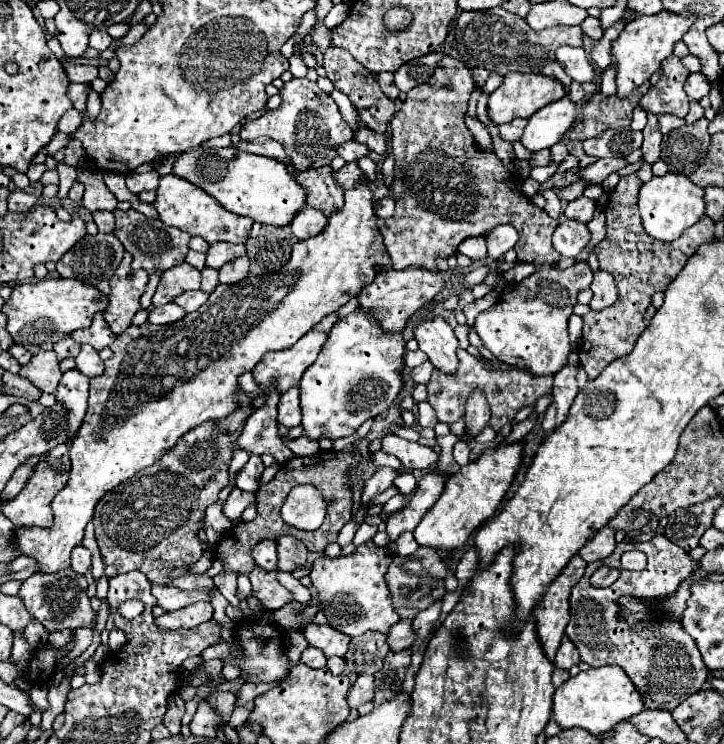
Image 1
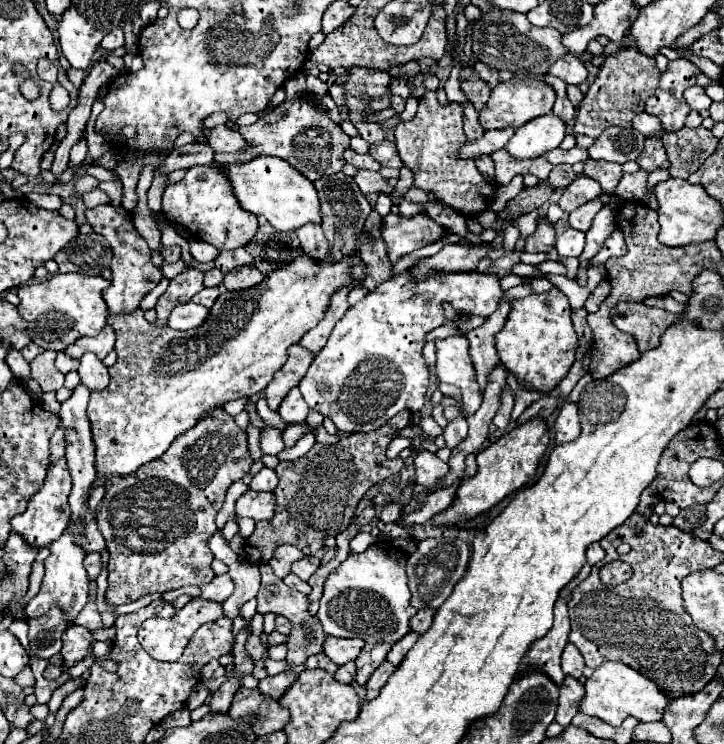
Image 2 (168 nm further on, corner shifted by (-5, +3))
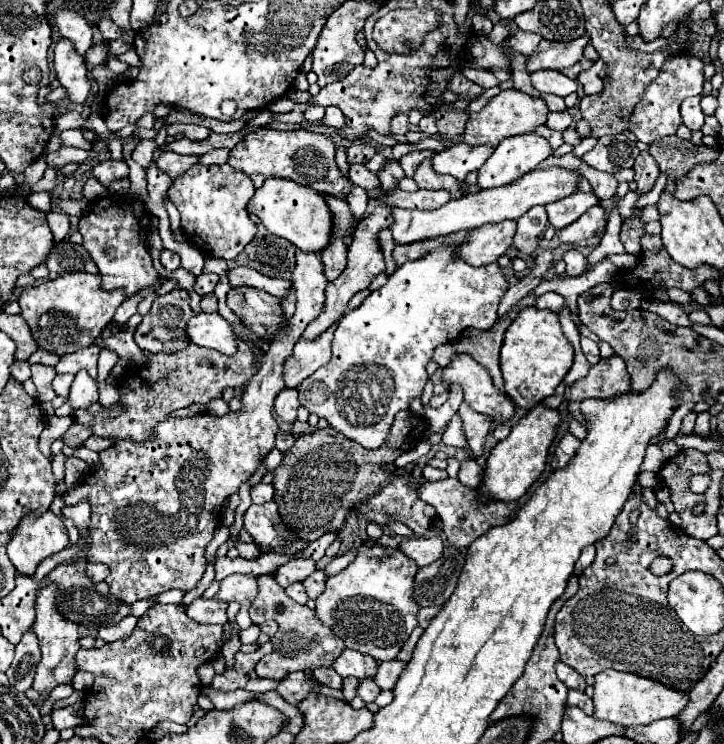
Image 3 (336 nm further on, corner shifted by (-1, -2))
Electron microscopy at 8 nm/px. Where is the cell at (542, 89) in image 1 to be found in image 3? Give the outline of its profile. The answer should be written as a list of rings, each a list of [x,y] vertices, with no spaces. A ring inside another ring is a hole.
[[[514,88],[502,90],[480,112],[470,114],[470,118],[466,122],[466,132],[462,138],[464,138],[464,142],[468,142],[472,146],[482,146],[482,144],[498,146],[498,142],[504,138],[534,132],[540,124],[546,122],[546,116],[548,116],[548,106],[544,104],[542,98],[532,98]]]

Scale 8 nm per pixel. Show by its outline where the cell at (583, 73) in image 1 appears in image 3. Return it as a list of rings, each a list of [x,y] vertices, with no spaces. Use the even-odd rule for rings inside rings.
[[[540,70],[532,74],[532,86],[542,94],[556,94],[560,98],[566,98],[578,88],[576,82],[572,82],[568,76],[554,70]]]

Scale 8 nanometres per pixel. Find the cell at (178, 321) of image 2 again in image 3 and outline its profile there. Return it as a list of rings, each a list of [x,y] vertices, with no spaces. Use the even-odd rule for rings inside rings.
[[[196,314],[188,322],[188,336],[194,344],[218,350],[226,356],[236,354],[236,336],[220,314]]]

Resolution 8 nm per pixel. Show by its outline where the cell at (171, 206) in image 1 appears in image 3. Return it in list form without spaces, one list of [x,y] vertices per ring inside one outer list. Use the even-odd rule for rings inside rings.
[[[230,164],[222,166],[192,166],[182,176],[178,176],[168,190],[170,202],[182,214],[182,228],[186,238],[200,246],[202,252],[234,260],[246,244],[256,236],[256,224],[250,220],[246,204],[254,196],[254,184],[240,170]]]

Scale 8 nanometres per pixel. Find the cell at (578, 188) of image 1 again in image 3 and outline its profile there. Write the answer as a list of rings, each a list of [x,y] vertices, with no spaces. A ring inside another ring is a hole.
[[[576,190],[576,194],[570,194],[570,198],[562,198],[560,202],[554,202],[554,204],[546,206],[548,222],[556,230],[562,230],[568,224],[572,224],[574,220],[578,220],[588,208],[592,208],[596,204],[598,204],[598,198],[592,192],[584,194],[584,192]]]

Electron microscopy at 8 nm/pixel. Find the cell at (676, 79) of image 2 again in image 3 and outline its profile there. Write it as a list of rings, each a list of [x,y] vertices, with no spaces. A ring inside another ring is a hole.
[[[684,50],[676,58],[666,60],[664,66],[660,68],[658,78],[650,86],[646,86],[648,90],[644,90],[642,100],[636,104],[630,116],[630,132],[640,142],[646,142],[646,144],[652,144],[664,136],[676,134],[678,126],[682,124],[682,118],[680,118],[682,100],[686,100],[688,96],[698,96],[702,92],[702,84],[704,84],[704,64],[700,58]]]

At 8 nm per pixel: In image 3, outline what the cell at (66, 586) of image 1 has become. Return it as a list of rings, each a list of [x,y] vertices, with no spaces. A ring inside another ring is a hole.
[[[28,632],[18,642],[16,654],[14,654],[14,662],[6,670],[6,676],[8,676],[10,684],[18,692],[26,692],[32,686],[38,660],[40,660],[40,646],[36,642],[36,634],[34,632]]]

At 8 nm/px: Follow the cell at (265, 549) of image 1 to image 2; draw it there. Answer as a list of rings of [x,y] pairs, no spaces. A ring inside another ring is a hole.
[[[280,545],[276,551],[274,551],[274,557],[270,559],[270,567],[274,569],[274,573],[284,579],[288,573],[290,573],[290,565],[292,561],[298,561],[302,557],[300,549],[292,547],[292,545]]]

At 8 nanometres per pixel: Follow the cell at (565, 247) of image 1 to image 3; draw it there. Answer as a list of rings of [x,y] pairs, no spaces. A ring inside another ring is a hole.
[[[568,250],[564,254],[564,262],[566,262],[566,276],[580,276],[588,268],[588,260],[580,250]]]

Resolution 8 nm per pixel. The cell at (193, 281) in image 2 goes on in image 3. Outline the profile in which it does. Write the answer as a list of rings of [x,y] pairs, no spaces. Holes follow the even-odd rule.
[[[172,290],[164,296],[158,296],[150,308],[150,312],[142,318],[134,332],[134,342],[150,352],[150,354],[160,354],[160,352],[180,352],[190,344],[186,324],[194,316],[190,308],[190,296],[186,290]]]

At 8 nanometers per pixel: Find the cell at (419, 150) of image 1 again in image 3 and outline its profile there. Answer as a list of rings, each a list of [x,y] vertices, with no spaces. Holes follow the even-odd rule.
[[[424,160],[424,162],[416,168],[416,172],[414,172],[412,178],[416,180],[416,184],[418,184],[420,188],[426,188],[426,190],[440,190],[440,188],[444,188],[444,190],[448,190],[454,198],[460,198],[460,196],[462,196],[462,190],[458,188],[458,180],[452,178],[452,176],[436,174],[436,172],[432,170],[432,166],[430,166],[430,160]]]

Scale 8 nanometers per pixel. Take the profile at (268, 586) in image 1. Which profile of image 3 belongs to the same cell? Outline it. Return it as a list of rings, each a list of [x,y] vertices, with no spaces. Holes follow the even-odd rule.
[[[260,576],[258,578],[260,592],[254,598],[250,606],[250,618],[260,624],[260,620],[274,620],[278,624],[278,632],[270,638],[274,652],[264,656],[256,664],[258,678],[286,678],[292,672],[298,670],[314,670],[314,668],[332,668],[332,662],[342,654],[344,642],[318,618],[316,612],[308,606],[302,606],[286,596],[284,588],[278,586],[278,582],[272,576]]]

